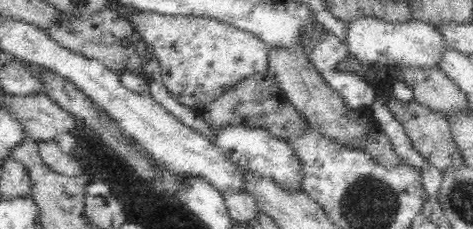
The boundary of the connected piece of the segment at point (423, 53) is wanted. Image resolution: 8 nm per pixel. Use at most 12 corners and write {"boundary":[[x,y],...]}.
{"boundary":[[416,19],[348,22],[361,65],[434,69],[447,45]]}

